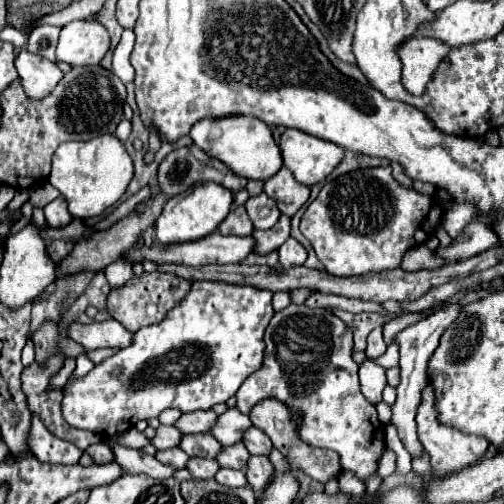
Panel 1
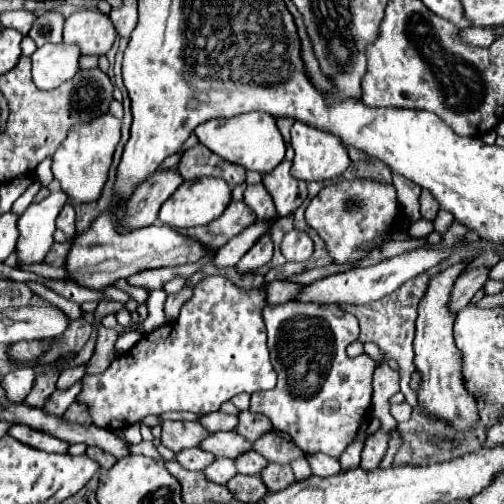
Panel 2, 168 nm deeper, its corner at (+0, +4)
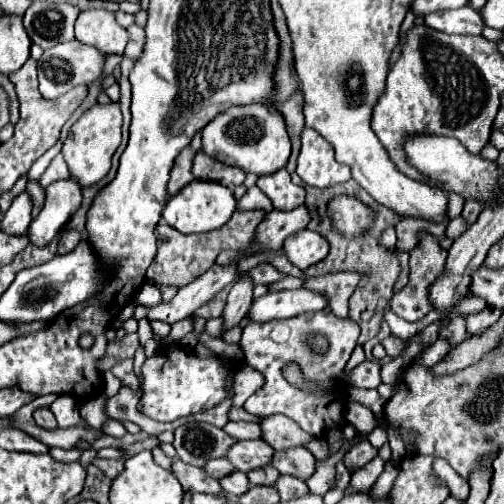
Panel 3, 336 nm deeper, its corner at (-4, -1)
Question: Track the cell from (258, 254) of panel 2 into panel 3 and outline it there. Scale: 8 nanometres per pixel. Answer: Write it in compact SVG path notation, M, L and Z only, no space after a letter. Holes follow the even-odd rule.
M241 274L241 278L235 282L227 298L227 306L223 312L225 328L239 324L243 316L249 312L251 304L253 304L253 278L249 274Z

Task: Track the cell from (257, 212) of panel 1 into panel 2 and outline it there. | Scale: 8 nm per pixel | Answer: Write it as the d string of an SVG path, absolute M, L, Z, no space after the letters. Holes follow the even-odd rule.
M263 183L247 185L245 203L255 211L255 215L259 219L273 219L273 217L277 217L277 211L275 211L275 205L271 201L271 195L263 187Z

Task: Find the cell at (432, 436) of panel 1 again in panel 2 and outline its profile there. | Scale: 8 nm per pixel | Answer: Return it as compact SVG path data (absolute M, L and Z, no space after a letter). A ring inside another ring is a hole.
M473 259L455 263L455 265L447 267L445 271L439 271L439 275L435 275L429 281L425 299L421 299L419 317L417 317L417 333L415 333L415 367L423 377L417 399L423 405L427 415L445 419L445 421L453 423L459 431L469 429L479 417L477 417L475 399L471 399L471 395L463 387L461 353L455 349L455 339L453 339L453 323L455 323L457 315L449 309L449 301L451 301L453 283L457 281L461 271L471 261Z

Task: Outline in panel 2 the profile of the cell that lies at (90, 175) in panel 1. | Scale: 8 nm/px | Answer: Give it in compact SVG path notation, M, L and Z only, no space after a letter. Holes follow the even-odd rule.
M111 113L99 115L93 119L93 123L79 123L77 127L71 127L67 139L59 145L59 149L53 155L53 175L61 185L61 191L65 191L75 203L89 203L99 199L101 189L107 181L109 165L113 161L113 151L119 143L121 121L113 117Z

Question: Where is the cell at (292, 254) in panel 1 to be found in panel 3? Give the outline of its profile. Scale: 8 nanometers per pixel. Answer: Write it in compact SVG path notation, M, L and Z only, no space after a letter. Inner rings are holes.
M301 230L285 240L283 252L293 266L297 266L299 270L305 270L317 264L319 260L323 260L329 252L329 246L327 246L327 240L319 232Z

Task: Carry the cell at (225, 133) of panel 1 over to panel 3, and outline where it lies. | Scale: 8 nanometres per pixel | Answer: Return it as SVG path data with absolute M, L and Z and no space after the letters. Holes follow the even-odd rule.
M273 104L235 106L219 114L203 128L203 150L223 164L241 166L245 172L253 172L257 176L273 174L285 168L291 156L291 144L283 116Z

